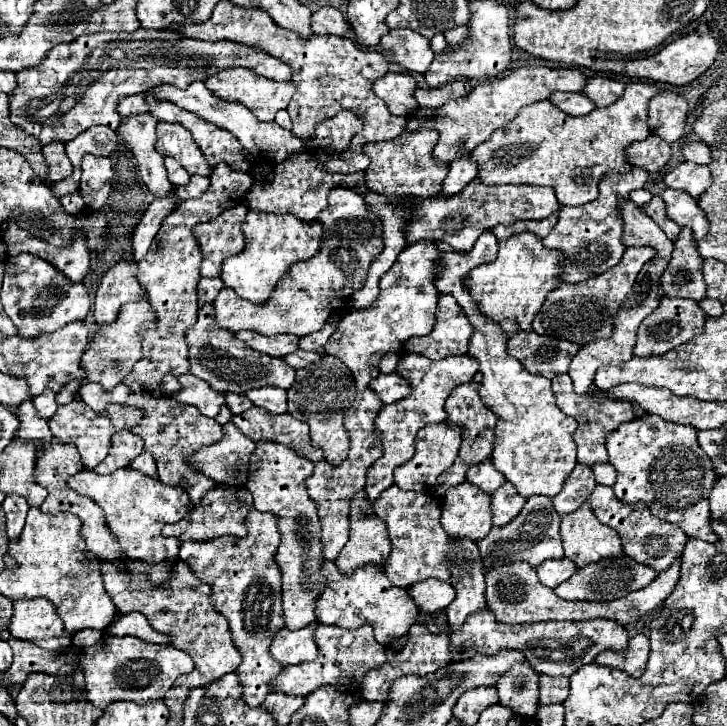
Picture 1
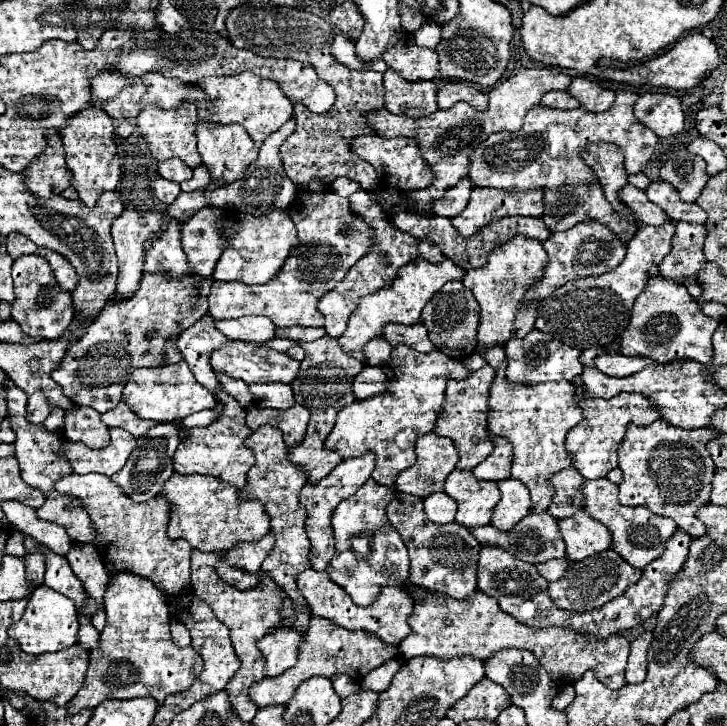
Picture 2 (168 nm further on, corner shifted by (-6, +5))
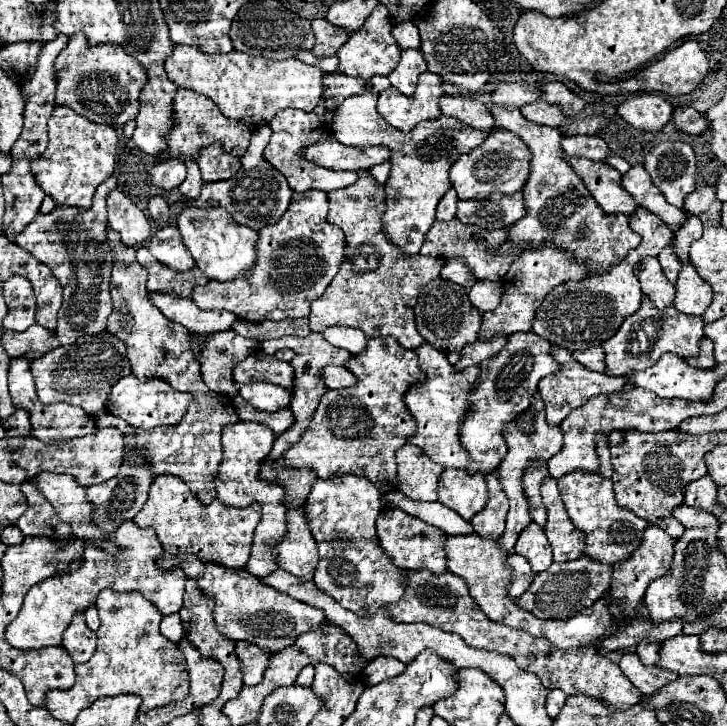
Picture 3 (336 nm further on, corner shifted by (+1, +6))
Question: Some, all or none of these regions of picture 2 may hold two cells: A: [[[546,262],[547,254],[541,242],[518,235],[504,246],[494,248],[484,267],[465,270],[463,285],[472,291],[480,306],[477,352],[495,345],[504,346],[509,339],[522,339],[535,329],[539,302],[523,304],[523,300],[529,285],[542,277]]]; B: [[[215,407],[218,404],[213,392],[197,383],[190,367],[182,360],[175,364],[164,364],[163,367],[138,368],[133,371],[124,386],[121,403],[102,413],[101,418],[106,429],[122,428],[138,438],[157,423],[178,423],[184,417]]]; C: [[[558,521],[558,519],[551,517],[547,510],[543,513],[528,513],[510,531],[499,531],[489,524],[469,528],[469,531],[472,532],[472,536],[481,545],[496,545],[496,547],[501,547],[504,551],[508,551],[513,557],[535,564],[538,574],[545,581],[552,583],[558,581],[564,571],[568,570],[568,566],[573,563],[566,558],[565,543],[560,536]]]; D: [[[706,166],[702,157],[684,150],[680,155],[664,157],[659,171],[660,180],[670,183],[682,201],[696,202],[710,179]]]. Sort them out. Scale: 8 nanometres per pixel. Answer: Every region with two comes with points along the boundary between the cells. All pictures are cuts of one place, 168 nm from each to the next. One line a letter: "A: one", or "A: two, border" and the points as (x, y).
A: one
B: two, border (121, 400), (139, 416), (155, 423)
C: two, border (565, 557), (550, 558), (535, 564)
D: one

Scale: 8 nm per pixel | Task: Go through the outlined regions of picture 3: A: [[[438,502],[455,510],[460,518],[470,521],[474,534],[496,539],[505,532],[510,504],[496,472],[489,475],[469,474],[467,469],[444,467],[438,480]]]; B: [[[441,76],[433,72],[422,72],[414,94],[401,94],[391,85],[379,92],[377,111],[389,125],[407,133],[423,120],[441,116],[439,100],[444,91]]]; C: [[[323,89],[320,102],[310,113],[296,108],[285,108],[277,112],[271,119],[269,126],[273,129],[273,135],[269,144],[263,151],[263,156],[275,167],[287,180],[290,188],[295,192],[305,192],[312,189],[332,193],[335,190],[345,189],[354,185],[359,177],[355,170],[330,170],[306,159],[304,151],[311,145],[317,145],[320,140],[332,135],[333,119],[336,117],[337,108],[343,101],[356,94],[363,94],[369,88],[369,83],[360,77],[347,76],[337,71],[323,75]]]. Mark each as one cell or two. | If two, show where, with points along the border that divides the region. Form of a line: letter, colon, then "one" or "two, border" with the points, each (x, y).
A: two, border (486, 475), (486, 504), (470, 520)
B: one
C: one

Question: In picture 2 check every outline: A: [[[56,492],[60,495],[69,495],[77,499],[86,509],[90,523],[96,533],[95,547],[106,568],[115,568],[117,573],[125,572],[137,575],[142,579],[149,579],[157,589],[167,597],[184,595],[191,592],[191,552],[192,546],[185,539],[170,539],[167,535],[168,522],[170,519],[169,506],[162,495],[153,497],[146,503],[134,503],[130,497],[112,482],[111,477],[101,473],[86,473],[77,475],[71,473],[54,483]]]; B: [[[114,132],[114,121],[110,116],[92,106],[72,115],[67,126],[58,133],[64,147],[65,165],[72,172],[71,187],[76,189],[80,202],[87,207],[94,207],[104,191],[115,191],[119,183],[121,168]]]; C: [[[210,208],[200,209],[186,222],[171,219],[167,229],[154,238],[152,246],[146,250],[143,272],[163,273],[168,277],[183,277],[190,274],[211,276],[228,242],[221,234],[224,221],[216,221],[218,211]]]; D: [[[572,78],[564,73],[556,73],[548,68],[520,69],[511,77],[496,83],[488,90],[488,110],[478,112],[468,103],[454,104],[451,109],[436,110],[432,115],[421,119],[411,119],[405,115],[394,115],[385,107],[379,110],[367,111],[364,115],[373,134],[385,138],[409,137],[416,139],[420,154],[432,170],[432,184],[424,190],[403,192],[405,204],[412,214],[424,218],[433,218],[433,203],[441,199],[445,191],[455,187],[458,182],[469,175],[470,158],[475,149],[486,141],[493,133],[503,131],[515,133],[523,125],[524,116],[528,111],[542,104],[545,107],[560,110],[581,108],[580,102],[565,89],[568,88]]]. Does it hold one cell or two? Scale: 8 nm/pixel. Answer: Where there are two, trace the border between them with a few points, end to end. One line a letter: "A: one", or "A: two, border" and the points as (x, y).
A: one
B: one
C: two, border (181, 222), (178, 228), (181, 249), (193, 273)
D: two, border (564, 90), (549, 90), (541, 98), (541, 103)

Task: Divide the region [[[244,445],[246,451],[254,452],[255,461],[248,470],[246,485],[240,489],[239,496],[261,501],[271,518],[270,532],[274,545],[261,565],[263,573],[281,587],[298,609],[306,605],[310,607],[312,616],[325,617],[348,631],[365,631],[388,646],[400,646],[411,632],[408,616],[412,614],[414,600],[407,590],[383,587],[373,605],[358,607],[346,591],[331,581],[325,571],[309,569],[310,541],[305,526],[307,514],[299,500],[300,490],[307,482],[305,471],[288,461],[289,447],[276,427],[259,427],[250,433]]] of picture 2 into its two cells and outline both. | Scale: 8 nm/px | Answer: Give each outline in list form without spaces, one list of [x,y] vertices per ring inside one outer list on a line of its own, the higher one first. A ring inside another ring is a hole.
[[[259,427],[250,433],[244,445],[246,451],[254,452],[255,461],[248,470],[246,485],[240,489],[239,496],[242,499],[252,498],[262,502],[271,518],[270,532],[274,539],[272,551],[264,559],[261,570],[281,587],[298,609],[304,605],[308,607],[296,585],[297,575],[309,569],[310,541],[305,526],[307,514],[299,500],[300,490],[307,482],[305,471],[288,461],[289,447],[285,445],[283,436],[276,427]]]
[[[306,569],[297,575],[296,585],[308,603],[312,616],[325,617],[348,631],[365,631],[369,635],[378,637],[388,646],[400,646],[400,643],[411,632],[408,616],[412,614],[414,600],[407,590],[399,589],[399,587],[383,587],[373,605],[358,607],[346,591],[331,581],[325,571]]]

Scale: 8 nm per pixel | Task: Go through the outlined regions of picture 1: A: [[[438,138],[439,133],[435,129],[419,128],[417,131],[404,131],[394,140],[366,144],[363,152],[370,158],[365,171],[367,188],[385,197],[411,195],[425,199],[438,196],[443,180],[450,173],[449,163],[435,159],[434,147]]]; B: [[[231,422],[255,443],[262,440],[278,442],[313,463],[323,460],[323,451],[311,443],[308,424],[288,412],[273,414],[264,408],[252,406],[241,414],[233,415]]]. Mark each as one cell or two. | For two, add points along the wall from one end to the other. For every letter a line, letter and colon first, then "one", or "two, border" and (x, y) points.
A: one
B: one

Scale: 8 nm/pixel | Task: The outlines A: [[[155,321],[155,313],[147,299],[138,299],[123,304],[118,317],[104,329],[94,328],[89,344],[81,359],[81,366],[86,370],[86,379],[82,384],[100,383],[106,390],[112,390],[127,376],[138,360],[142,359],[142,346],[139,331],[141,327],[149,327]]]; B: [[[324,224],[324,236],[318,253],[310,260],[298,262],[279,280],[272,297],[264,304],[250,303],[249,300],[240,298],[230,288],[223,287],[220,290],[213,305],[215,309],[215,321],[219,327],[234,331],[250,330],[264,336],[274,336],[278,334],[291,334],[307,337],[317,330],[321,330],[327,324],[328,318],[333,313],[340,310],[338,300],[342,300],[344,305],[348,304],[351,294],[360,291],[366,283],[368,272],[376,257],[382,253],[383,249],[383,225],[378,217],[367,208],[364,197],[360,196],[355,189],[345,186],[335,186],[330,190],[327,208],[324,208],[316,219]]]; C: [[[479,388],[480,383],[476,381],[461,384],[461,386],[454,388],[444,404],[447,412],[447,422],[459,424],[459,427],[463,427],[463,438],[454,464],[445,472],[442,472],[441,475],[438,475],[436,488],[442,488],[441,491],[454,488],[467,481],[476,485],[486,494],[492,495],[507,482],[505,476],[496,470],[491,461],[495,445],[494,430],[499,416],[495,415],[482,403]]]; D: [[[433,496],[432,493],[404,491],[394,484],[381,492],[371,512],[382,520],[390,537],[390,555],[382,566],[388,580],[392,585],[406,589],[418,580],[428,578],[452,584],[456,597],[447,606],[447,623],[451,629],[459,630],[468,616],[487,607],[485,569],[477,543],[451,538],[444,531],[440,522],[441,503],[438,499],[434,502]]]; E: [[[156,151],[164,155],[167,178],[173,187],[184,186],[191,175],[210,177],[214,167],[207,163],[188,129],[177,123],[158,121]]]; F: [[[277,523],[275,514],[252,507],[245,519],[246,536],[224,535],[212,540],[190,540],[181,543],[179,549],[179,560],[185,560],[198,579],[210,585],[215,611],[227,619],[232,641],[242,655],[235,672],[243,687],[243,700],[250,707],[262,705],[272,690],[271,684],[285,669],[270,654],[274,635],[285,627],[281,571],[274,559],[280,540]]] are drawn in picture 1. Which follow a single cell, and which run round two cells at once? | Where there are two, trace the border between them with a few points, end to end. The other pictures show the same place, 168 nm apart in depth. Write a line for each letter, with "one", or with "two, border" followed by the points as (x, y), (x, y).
A: one
B: one
C: two, border (490, 459), (487, 458), (472, 465), (465, 472), (466, 480)
D: one
E: two, border (164, 156), (169, 155), (173, 157), (191, 174)
F: one

